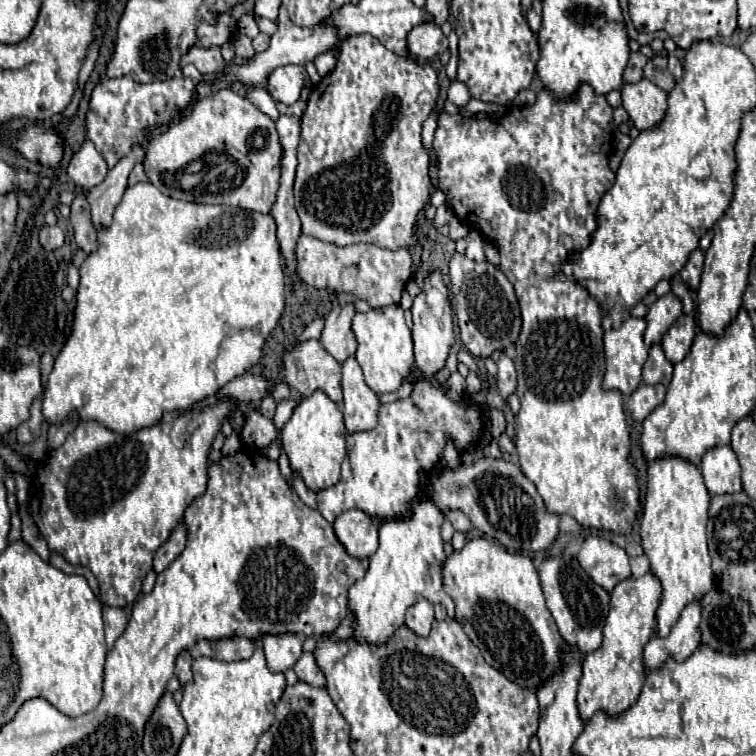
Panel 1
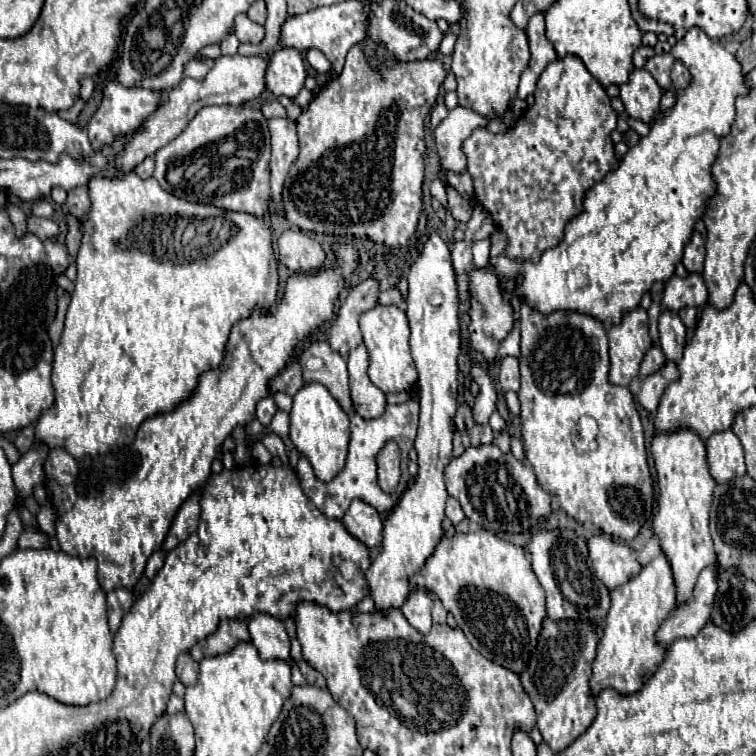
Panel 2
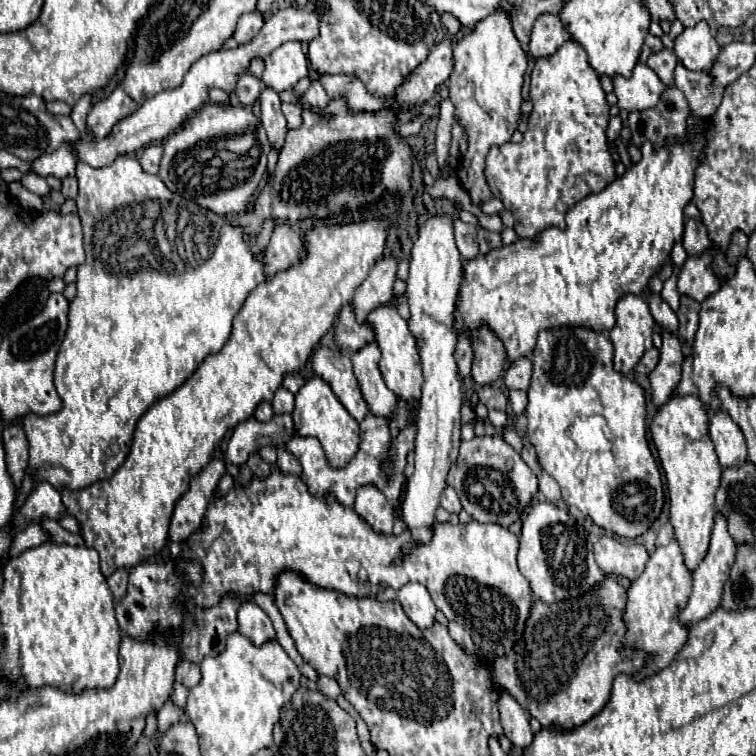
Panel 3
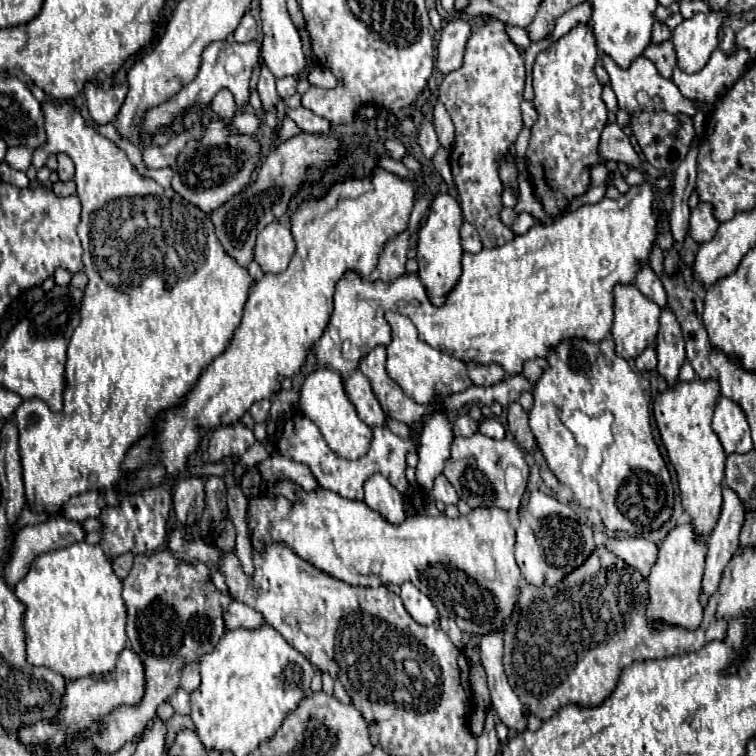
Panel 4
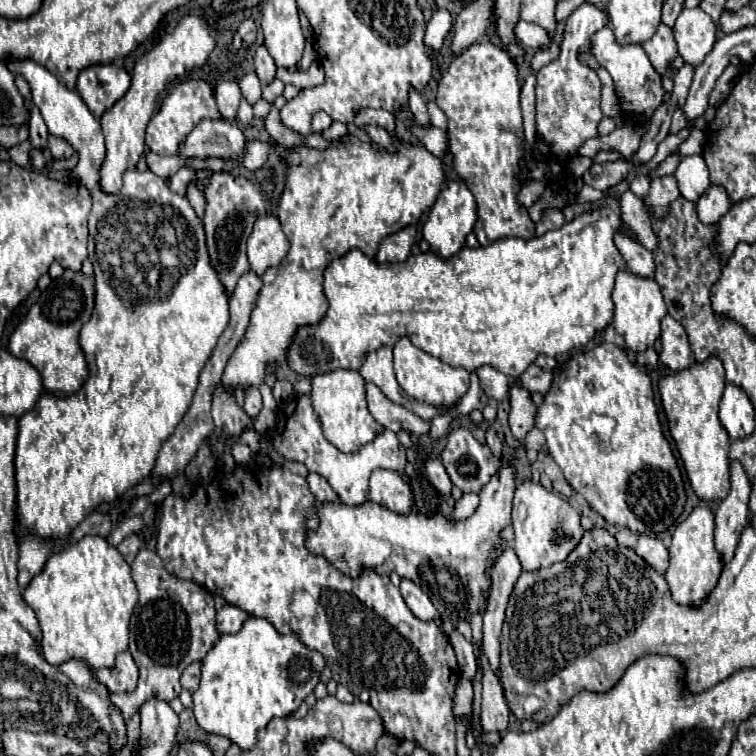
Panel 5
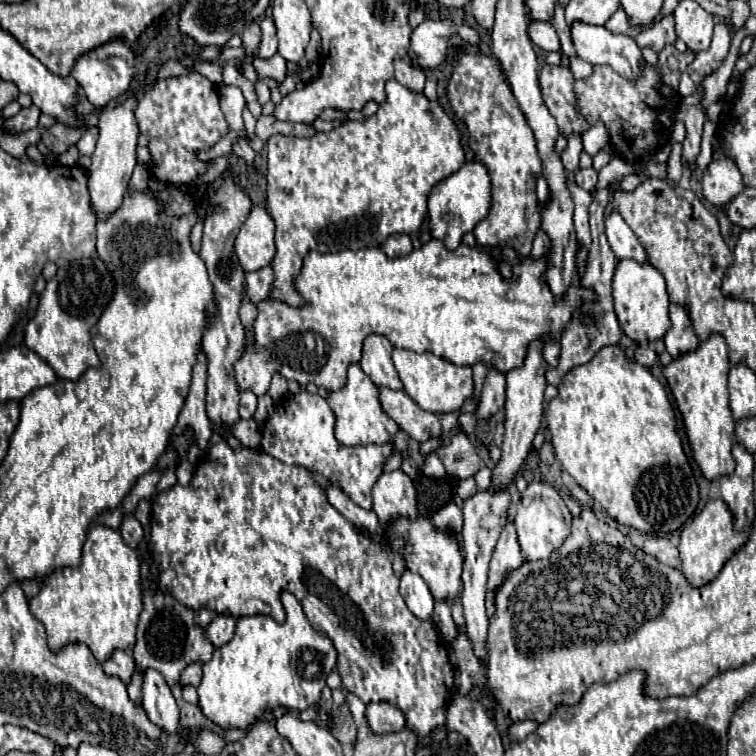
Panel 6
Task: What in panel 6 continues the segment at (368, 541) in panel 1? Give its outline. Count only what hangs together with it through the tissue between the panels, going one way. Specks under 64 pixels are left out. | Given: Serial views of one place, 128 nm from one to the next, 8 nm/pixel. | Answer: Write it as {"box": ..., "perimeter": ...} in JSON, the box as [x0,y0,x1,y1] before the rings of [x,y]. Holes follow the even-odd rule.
{"box":[372,470,418,522],"perimeter":[[[402,470],[382,474],[372,490],[374,498],[374,512],[378,514],[380,522],[392,520],[392,516],[418,516],[416,508],[416,490]]]}

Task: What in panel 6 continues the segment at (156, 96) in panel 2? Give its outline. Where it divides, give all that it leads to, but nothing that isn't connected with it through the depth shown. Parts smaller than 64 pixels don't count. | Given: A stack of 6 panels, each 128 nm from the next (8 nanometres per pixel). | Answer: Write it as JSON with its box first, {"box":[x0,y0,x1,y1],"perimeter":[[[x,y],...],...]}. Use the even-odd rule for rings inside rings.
{"box":[72,38,136,108],"perimeter":[[[116,38],[116,40],[110,40],[110,42],[102,44],[102,46],[96,46],[94,50],[88,50],[86,54],[82,54],[76,60],[74,68],[72,68],[72,76],[84,88],[86,98],[94,106],[102,108],[112,98],[118,98],[122,92],[126,92],[130,88],[130,82],[132,82],[132,78],[136,74],[134,66],[136,66],[136,54],[134,54],[134,50],[124,40]]]}

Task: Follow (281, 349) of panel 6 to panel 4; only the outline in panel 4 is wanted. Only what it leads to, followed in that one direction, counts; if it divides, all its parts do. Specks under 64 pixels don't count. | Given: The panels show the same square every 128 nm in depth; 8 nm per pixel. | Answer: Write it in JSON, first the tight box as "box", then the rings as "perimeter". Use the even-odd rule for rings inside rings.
{"box":[312,178,672,376],"perimeter":[[[658,178],[656,184],[646,184],[646,182],[644,182],[644,184],[640,184],[640,186],[632,186],[632,188],[630,188],[626,194],[622,194],[618,200],[602,198],[598,204],[588,204],[588,206],[578,208],[576,212],[566,212],[564,216],[560,216],[560,218],[558,218],[554,224],[550,224],[550,226],[548,226],[548,224],[534,224],[534,226],[526,232],[526,236],[524,236],[524,234],[522,234],[522,236],[516,236],[512,242],[508,242],[508,244],[504,244],[504,246],[498,246],[498,248],[492,248],[492,250],[484,248],[484,250],[480,250],[478,254],[464,252],[464,256],[462,256],[462,276],[460,276],[460,280],[456,282],[456,286],[448,292],[446,302],[444,302],[442,306],[434,306],[434,304],[428,300],[426,288],[424,288],[424,284],[422,284],[418,272],[414,272],[414,274],[402,274],[402,276],[398,276],[396,280],[388,280],[388,282],[384,282],[384,280],[374,280],[374,282],[372,282],[372,280],[362,278],[358,272],[348,270],[348,272],[340,278],[340,282],[336,284],[336,292],[334,292],[334,312],[332,312],[332,316],[330,316],[330,322],[328,322],[324,334],[320,336],[320,340],[314,342],[314,346],[312,346],[312,350],[314,350],[314,354],[316,354],[316,360],[318,360],[320,364],[324,364],[324,366],[334,368],[334,370],[340,372],[342,376],[350,376],[354,370],[358,370],[360,360],[362,360],[374,346],[388,346],[388,344],[392,342],[392,328],[388,326],[388,322],[386,322],[386,318],[384,318],[384,314],[386,314],[388,310],[400,312],[400,314],[408,316],[408,318],[414,322],[420,340],[424,340],[424,342],[430,344],[432,348],[440,350],[440,352],[444,352],[444,354],[448,354],[448,356],[456,356],[456,358],[462,360],[464,364],[470,364],[470,362],[476,362],[476,364],[500,364],[500,366],[506,370],[506,374],[520,374],[526,360],[532,360],[532,358],[538,358],[538,356],[546,356],[546,354],[550,352],[550,348],[554,348],[554,346],[560,344],[562,340],[568,340],[568,338],[584,338],[584,340],[588,340],[588,342],[600,342],[600,340],[604,340],[606,334],[610,332],[612,320],[614,320],[614,296],[612,296],[612,288],[614,288],[618,282],[620,282],[620,284],[632,284],[632,282],[634,282],[634,276],[636,276],[636,272],[638,272],[638,266],[636,266],[638,260],[640,260],[640,262],[648,262],[652,244],[654,244],[654,240],[658,238],[658,230],[656,230],[658,212],[652,210],[652,196],[654,196],[656,190],[664,190],[664,192],[666,192],[666,188],[672,188],[672,182],[670,182],[668,178]]]}

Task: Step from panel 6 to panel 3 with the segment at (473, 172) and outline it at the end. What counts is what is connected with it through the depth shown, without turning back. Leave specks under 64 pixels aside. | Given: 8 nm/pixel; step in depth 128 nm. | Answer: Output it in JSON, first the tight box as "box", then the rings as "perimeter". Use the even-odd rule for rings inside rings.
{"box":[402,214,462,542],"perimeter":[[[438,214],[428,218],[420,230],[418,240],[412,246],[410,276],[406,280],[408,302],[410,302],[410,328],[420,338],[420,358],[424,368],[424,388],[416,422],[416,462],[414,474],[406,484],[402,500],[402,518],[412,532],[416,542],[428,542],[432,536],[432,524],[436,520],[436,508],[440,494],[446,486],[446,474],[458,458],[460,446],[460,406],[462,392],[456,374],[456,334],[452,330],[452,314],[456,294],[462,282],[462,256],[454,244],[452,216]]]}

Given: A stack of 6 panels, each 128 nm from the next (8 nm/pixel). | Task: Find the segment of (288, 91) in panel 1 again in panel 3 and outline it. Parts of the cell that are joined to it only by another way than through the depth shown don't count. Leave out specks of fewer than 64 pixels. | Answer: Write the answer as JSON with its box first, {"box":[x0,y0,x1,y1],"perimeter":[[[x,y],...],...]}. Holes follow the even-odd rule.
{"box":[262,42,308,92],"perimeter":[[[284,42],[280,48],[276,48],[274,52],[270,52],[266,58],[264,58],[264,74],[262,74],[262,82],[270,88],[274,88],[276,92],[282,92],[282,90],[290,90],[300,78],[308,76],[308,60],[306,60],[306,54],[300,46],[300,42]]]}

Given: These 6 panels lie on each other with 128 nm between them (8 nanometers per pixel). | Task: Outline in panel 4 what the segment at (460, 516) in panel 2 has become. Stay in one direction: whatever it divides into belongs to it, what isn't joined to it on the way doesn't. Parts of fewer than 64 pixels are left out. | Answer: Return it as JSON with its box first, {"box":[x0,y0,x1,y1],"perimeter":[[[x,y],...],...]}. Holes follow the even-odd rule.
{"box":[432,474,458,504],"perimeter":[[[444,474],[436,476],[434,488],[432,488],[432,496],[436,500],[442,500],[444,504],[456,504],[458,502],[458,494],[456,494],[456,490],[452,488],[452,484],[448,482],[448,478]]]}

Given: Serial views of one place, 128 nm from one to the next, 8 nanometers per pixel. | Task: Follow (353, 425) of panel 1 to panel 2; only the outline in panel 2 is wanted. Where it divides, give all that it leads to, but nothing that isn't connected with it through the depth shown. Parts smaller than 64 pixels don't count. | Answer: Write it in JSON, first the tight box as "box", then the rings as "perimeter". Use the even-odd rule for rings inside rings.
{"box":[348,344,386,420],"perimeter":[[[358,344],[348,354],[348,372],[354,412],[366,420],[378,418],[386,408],[386,394],[368,378],[368,350],[364,344]]]}

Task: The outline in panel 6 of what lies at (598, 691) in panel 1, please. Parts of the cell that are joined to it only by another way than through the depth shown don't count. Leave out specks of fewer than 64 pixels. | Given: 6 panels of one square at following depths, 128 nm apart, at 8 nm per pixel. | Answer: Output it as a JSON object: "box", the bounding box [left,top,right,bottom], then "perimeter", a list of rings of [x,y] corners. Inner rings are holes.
{"box":[680,498,750,586],"perimeter":[[[716,498],[710,500],[704,510],[700,514],[696,514],[684,528],[682,528],[682,536],[680,536],[680,558],[682,558],[682,572],[688,578],[688,582],[692,586],[704,586],[708,582],[712,582],[718,572],[722,570],[722,566],[746,544],[748,536],[750,536],[750,526],[744,528],[744,532],[736,532],[734,530],[734,516],[732,512],[728,512],[728,504],[724,504],[724,500]]]}

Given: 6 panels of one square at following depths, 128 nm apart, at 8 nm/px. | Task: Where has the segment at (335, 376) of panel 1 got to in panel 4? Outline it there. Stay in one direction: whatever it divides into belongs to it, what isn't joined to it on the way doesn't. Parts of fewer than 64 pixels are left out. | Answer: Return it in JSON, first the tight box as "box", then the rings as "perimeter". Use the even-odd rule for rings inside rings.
{"box":[344,370,388,426],"perimeter":[[[356,370],[352,376],[344,380],[346,392],[358,412],[358,416],[368,424],[368,426],[386,426],[388,414],[382,410],[378,398],[374,396],[374,390],[368,382],[368,378]]]}

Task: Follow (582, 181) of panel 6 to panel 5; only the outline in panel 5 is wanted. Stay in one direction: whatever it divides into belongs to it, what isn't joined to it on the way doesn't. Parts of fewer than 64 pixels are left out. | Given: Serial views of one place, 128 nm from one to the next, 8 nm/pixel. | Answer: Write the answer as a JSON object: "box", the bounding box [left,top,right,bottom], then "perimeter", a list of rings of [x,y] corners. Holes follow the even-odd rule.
{"box":[582,162,628,190],"perimeter":[[[608,162],[608,164],[592,164],[584,174],[582,180],[584,184],[596,188],[596,190],[606,190],[608,186],[614,186],[628,174],[628,162]]]}

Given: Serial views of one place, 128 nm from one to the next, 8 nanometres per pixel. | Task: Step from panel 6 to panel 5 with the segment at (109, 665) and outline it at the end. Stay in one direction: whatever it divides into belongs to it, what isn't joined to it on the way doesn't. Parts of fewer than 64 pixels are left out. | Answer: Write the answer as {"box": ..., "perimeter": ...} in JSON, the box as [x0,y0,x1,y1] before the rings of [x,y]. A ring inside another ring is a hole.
{"box":[96,652,138,692],"perimeter":[[[120,652],[112,668],[96,670],[96,678],[106,684],[110,692],[132,692],[138,680],[138,668],[130,652]]]}

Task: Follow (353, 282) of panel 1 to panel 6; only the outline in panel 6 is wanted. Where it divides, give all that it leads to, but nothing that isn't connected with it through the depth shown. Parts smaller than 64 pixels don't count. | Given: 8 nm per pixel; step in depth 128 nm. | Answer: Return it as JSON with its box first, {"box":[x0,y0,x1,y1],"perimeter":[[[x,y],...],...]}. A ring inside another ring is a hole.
{"box":[234,206,276,272],"perimeter":[[[254,206],[246,216],[234,240],[234,254],[244,272],[260,270],[272,262],[276,254],[274,220],[264,208]]]}

